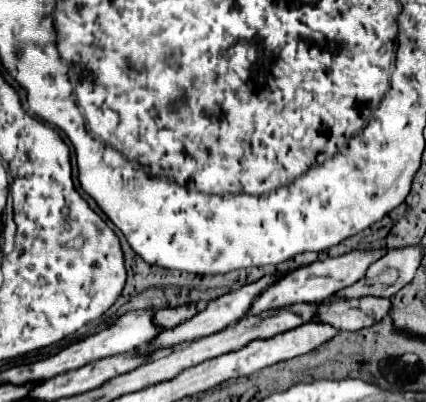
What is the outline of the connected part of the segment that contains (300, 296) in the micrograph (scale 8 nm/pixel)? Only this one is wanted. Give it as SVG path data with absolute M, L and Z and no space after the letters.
M384 250L382 252L350 252L350 254L344 254L344 256L338 256L338 258L326 258L324 262L314 262L306 268L298 268L298 270L278 278L264 292L260 292L244 318L258 316L266 310L286 308L286 306L292 306L292 304L320 304L320 302L328 300L336 290L342 290L342 288L358 282L366 274L368 266L384 254L386 254Z

